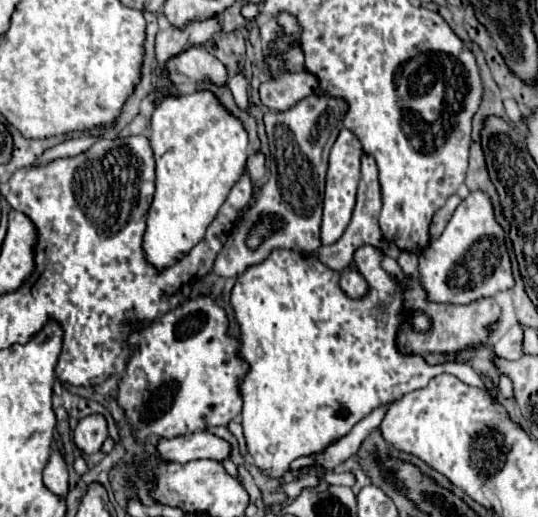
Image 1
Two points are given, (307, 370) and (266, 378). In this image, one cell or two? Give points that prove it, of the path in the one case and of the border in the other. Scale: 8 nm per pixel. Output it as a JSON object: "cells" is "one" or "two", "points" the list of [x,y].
{"cells":"one","points":[[287,384]]}

